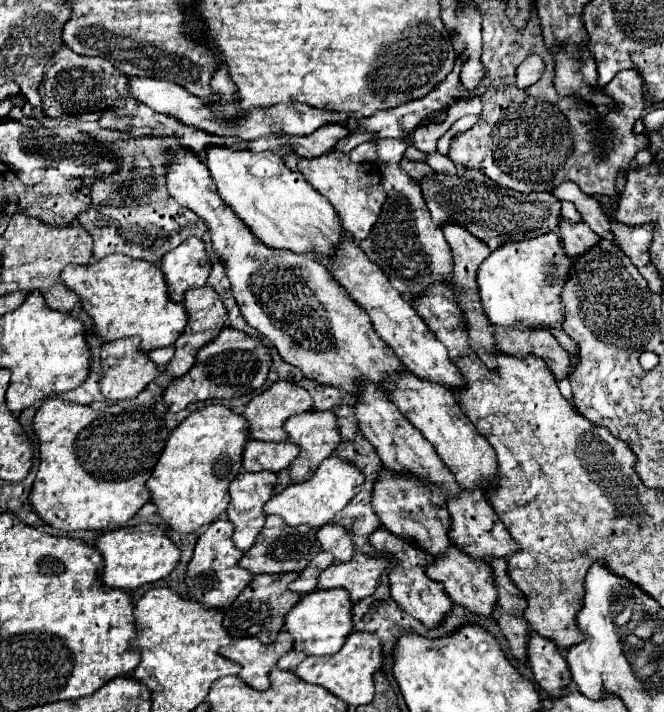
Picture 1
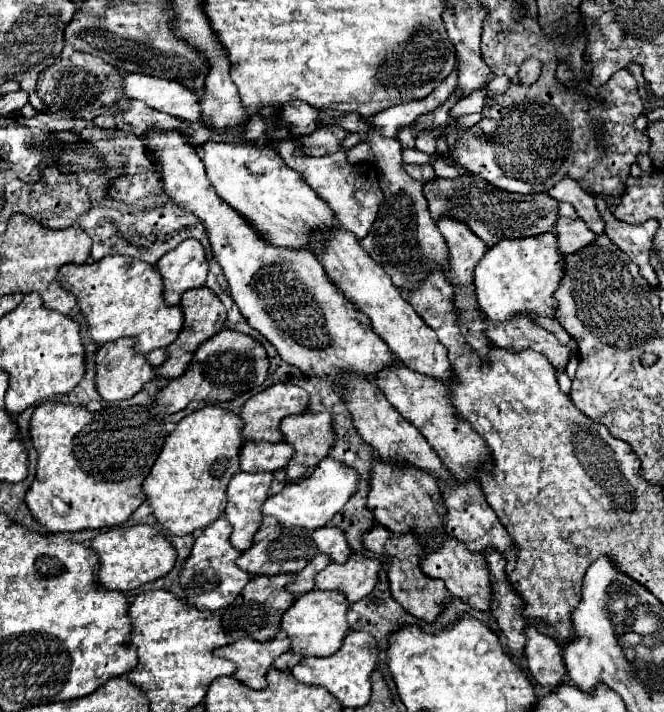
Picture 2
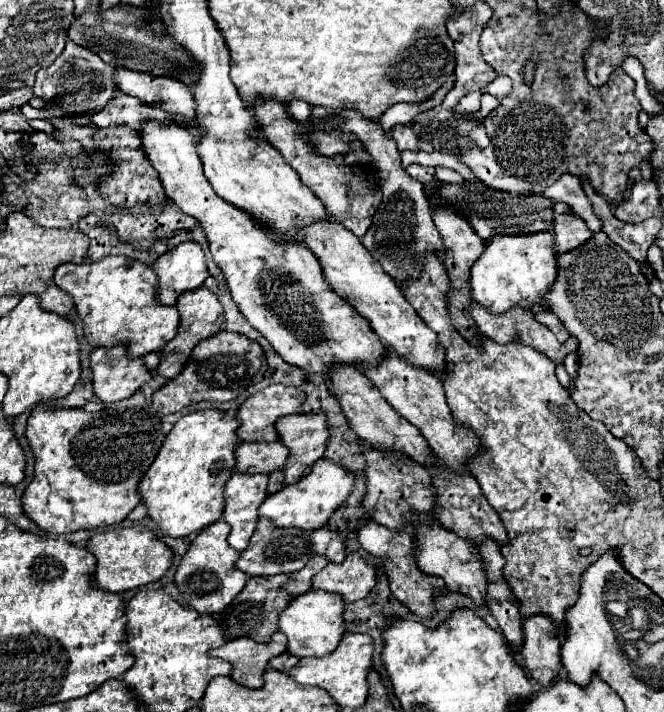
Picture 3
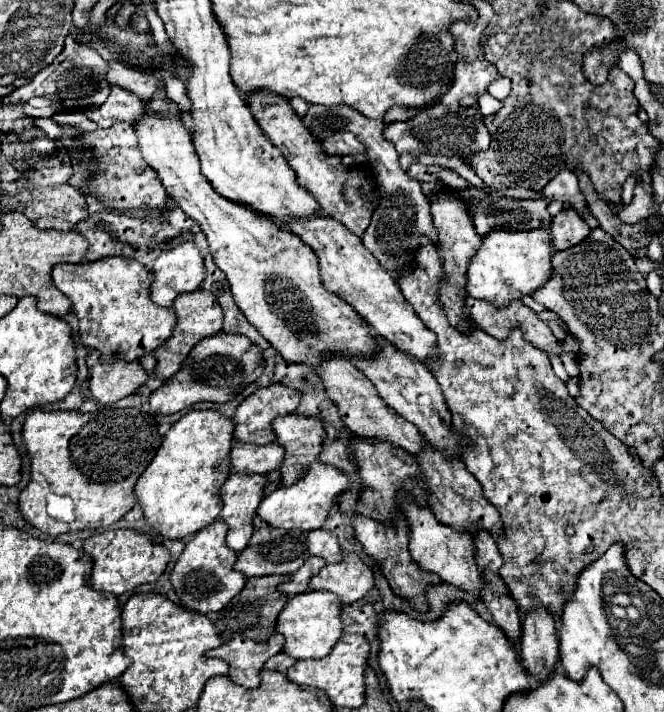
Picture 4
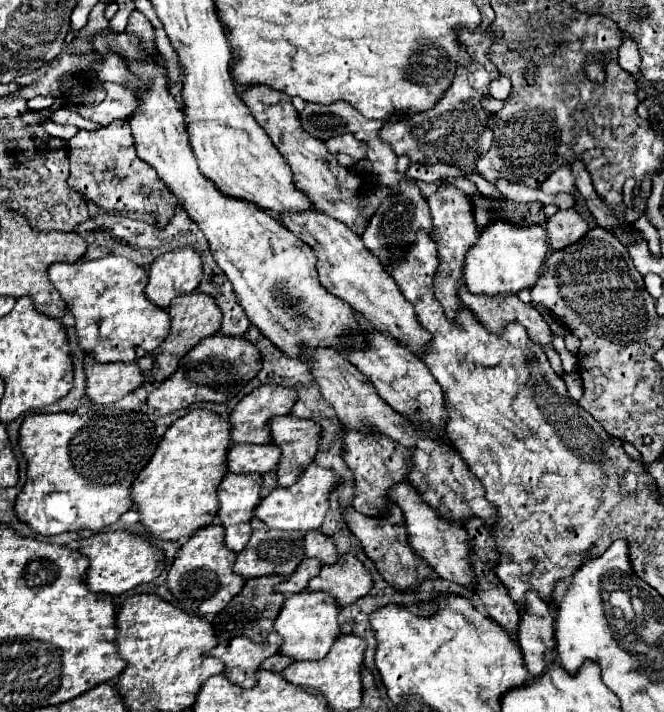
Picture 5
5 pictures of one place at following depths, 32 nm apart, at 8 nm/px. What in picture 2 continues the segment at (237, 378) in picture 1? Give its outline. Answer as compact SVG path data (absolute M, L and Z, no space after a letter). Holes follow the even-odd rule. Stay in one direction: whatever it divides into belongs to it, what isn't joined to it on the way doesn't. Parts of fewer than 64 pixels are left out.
M222 330L220 334L212 336L210 340L202 342L194 352L194 360L186 368L186 372L168 382L166 388L158 390L154 396L154 404L164 414L174 414L184 410L192 400L218 400L226 402L232 400L236 394L246 392L266 380L268 372L268 356L264 346L240 332Z

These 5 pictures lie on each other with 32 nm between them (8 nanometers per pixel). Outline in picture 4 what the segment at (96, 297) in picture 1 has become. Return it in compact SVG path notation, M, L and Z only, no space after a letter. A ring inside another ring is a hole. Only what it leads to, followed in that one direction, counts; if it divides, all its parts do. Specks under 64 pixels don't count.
M106 256L84 264L56 264L52 268L52 282L68 296L72 312L80 322L80 342L88 350L98 350L100 360L132 362L154 352L172 334L174 312L152 304L148 296L148 282L152 272L124 256Z

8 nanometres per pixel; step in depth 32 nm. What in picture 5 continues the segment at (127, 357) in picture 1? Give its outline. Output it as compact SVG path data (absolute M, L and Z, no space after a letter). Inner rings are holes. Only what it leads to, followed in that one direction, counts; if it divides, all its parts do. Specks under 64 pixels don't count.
M84 358L84 374L86 374L86 398L92 404L118 402L144 382L144 376L136 362L100 364L90 358Z

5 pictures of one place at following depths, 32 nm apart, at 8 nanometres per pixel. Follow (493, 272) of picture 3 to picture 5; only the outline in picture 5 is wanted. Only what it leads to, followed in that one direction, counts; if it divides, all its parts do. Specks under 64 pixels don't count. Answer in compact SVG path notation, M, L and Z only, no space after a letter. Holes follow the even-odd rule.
M496 214L496 218L478 232L478 242L466 252L462 272L468 290L474 294L516 294L522 288L534 286L546 260L546 240L542 226L518 226Z

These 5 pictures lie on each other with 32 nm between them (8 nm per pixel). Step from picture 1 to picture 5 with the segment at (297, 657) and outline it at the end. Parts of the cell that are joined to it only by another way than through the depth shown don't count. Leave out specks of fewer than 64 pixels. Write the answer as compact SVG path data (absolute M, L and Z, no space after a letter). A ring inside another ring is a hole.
M274 654L262 662L262 668L270 670L270 672L282 672L282 668L286 668L288 664L292 664L292 660L288 660L288 656Z

